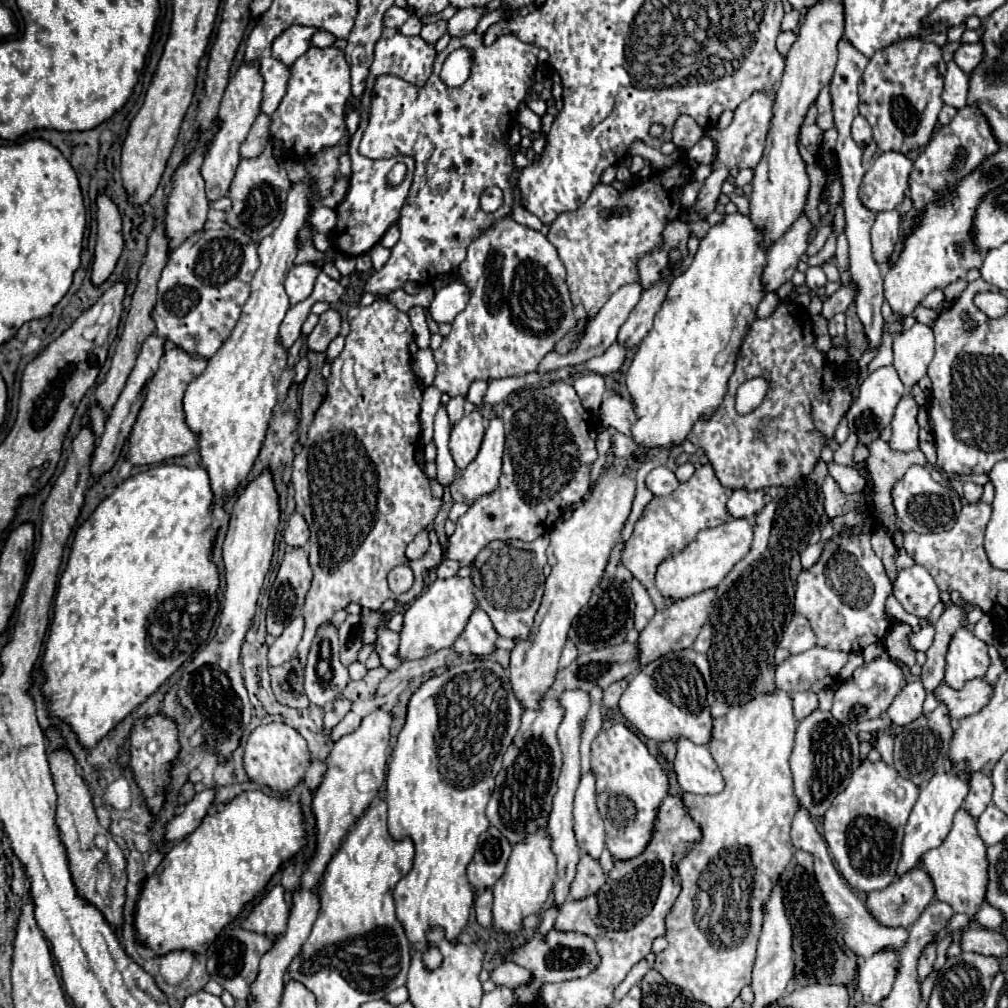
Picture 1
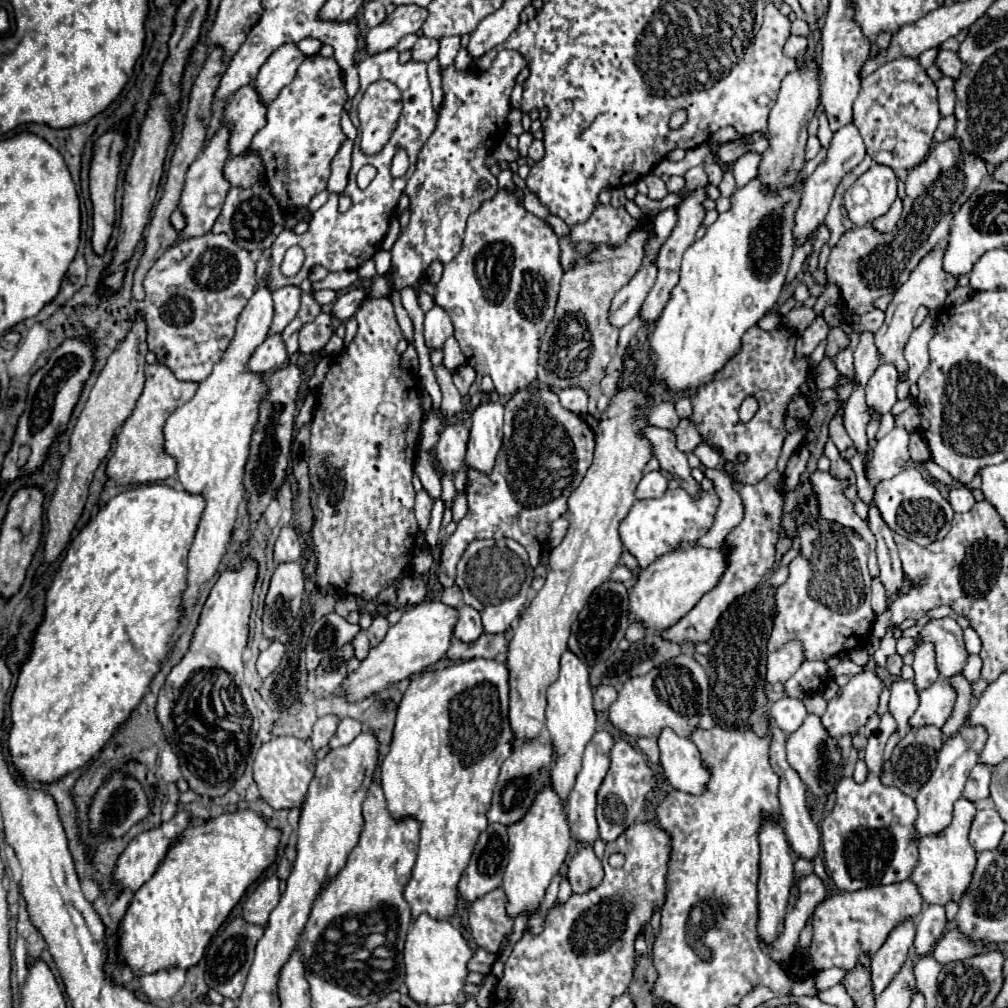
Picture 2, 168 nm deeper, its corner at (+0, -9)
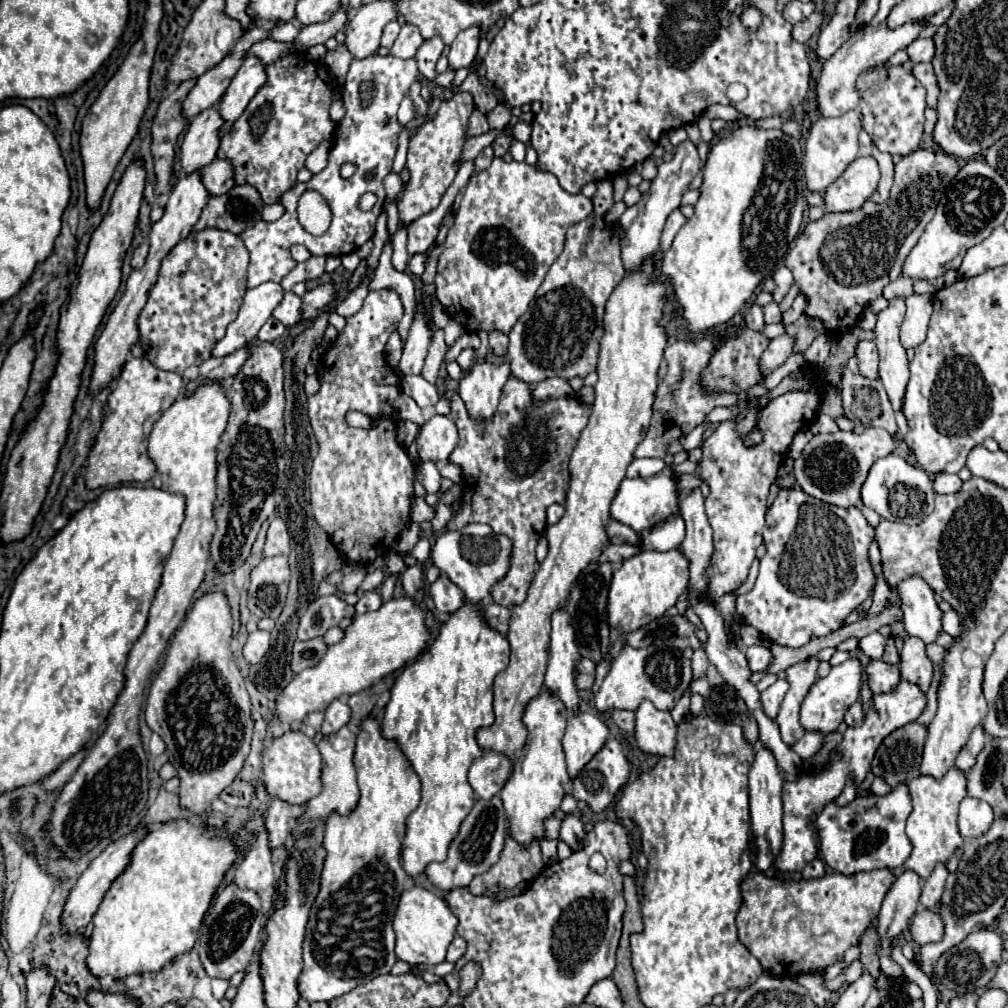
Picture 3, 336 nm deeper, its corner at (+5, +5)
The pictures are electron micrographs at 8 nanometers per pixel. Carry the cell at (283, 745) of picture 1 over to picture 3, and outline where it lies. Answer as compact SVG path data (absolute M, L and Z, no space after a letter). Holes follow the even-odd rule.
M298 730L282 734L264 748L262 756L264 756L264 784L272 796L286 800L290 804L304 804L322 792L322 778L320 778L322 758L316 744L306 734Z

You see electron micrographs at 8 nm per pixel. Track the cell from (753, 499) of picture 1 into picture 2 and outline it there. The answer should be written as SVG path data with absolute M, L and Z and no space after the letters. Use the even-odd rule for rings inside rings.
M713 468L713 470L705 470L705 476L709 476L713 480L715 490L721 498L721 506L717 510L713 528L697 544L707 546L707 548L717 548L723 544L727 534L743 520L745 506L743 506L739 492L731 484L731 478L727 478L725 472L721 472L719 468Z

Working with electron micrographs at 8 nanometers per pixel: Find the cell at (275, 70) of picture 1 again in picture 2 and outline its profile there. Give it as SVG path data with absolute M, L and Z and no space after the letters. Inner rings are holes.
M255 84L239 88L225 106L223 122L233 126L233 136L229 140L229 150L233 156L245 152L251 146L253 136L267 124L267 104L261 102L261 96Z

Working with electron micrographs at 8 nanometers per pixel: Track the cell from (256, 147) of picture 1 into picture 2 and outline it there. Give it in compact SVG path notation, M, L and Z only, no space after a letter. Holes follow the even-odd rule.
M253 150L233 156L225 162L225 178L231 182L231 186L249 188L257 184L261 176L263 176L263 162L261 156Z

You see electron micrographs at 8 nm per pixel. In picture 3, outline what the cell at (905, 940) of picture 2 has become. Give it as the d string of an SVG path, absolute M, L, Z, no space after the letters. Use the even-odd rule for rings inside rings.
M904 870L900 876L896 876L894 884L886 892L878 914L878 934L884 948L888 948L892 940L896 940L908 928L912 914L918 910L920 890L920 876L912 870Z

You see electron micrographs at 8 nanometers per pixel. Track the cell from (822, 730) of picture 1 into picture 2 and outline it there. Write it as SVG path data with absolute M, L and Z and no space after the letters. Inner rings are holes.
M809 714L805 718L805 722L801 724L801 728L797 728L797 732L793 732L789 736L787 762L799 774L799 778L803 780L803 784L807 786L807 790L813 798L827 798L837 788L839 780L843 778L841 748L837 746L837 740L827 734L827 730L821 724L821 718L813 716L813 714Z

